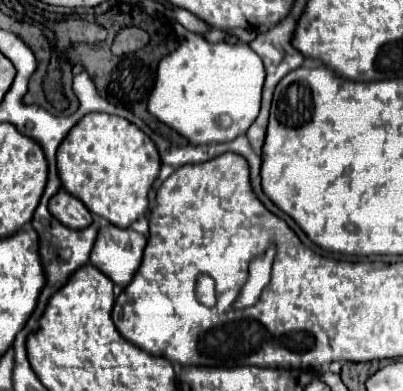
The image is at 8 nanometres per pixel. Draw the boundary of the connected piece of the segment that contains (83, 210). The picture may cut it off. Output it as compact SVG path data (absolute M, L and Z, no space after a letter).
M59 189L59 193L49 201L49 211L65 227L71 227L71 229L83 229L83 227L89 227L93 223L93 217L87 211L87 207L63 189Z

